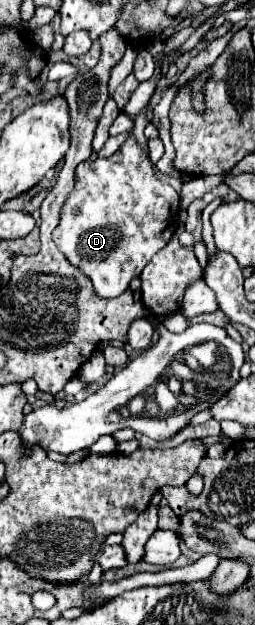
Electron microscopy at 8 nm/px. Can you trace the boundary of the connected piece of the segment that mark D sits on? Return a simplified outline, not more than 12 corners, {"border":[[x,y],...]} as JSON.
{"border":[[134,130],[76,168],[54,242],[114,298],[168,244],[180,196]]}

